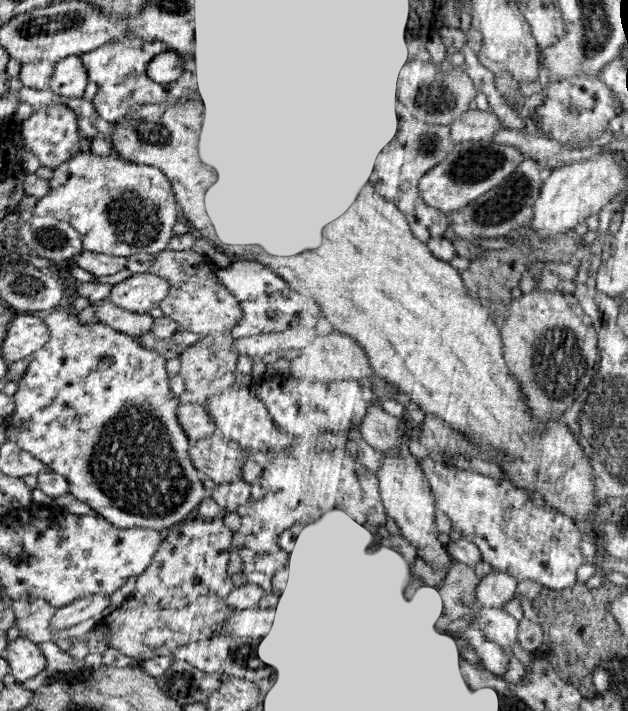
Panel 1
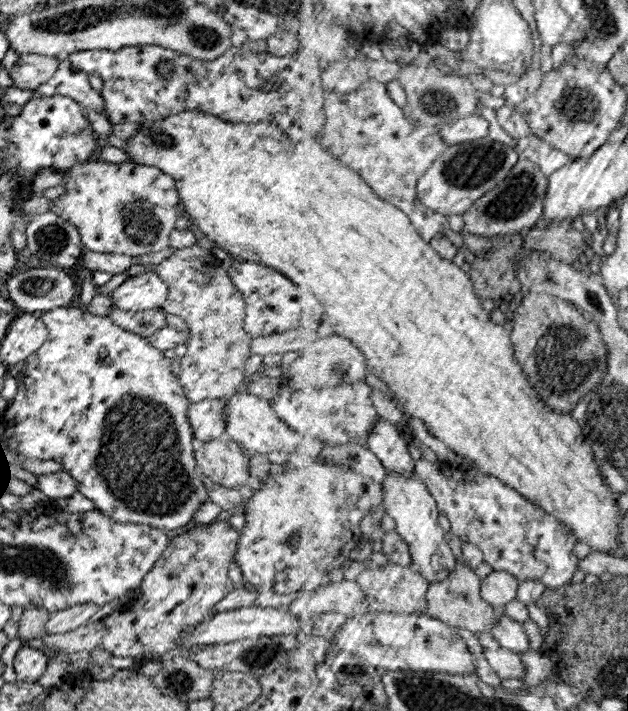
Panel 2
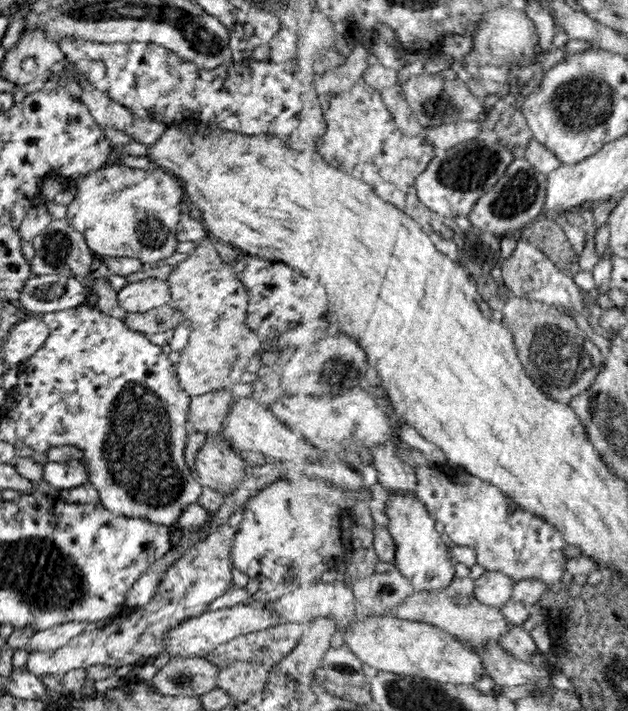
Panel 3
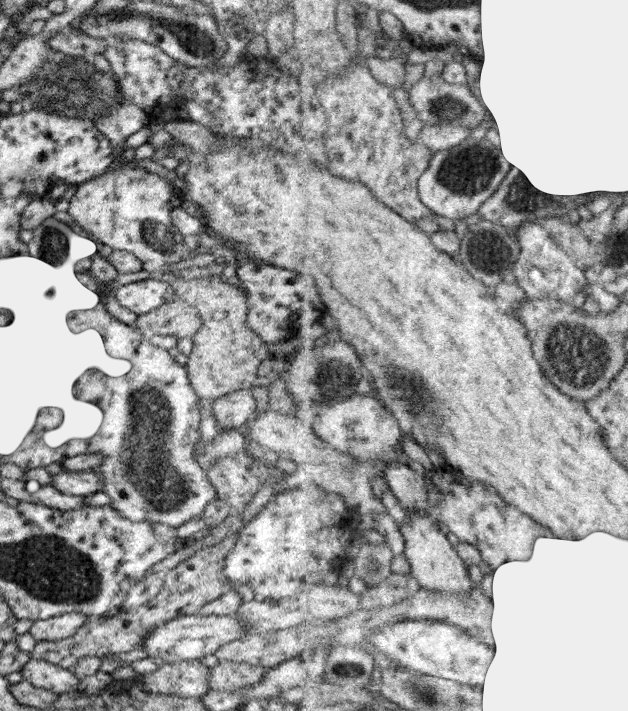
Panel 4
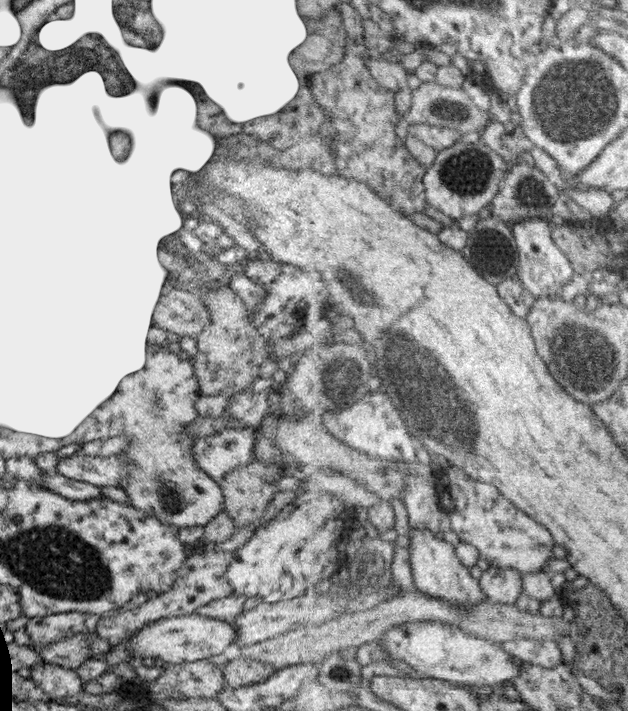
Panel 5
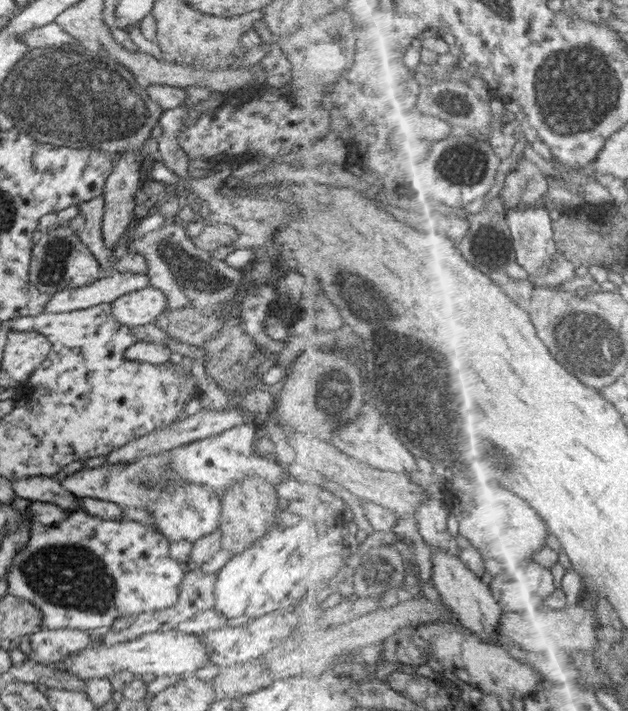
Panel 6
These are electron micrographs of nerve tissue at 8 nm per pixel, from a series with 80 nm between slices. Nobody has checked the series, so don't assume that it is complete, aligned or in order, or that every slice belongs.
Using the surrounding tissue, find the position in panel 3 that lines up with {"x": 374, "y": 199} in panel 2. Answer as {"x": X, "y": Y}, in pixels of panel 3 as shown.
{"x": 377, "y": 198}

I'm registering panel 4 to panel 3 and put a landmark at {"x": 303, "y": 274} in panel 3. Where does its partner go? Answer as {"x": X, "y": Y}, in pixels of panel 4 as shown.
{"x": 297, "y": 280}

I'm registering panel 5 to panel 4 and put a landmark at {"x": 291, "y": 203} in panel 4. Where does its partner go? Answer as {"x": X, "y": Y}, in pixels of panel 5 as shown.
{"x": 289, "y": 198}

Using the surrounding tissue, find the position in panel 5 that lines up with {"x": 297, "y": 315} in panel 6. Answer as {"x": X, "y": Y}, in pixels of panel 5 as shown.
{"x": 301, "y": 313}

